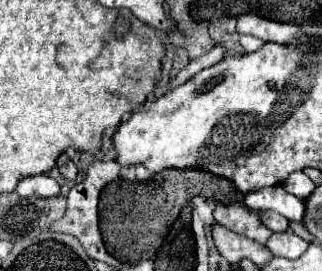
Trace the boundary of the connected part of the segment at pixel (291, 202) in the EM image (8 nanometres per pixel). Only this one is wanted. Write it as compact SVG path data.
M282 185L262 187L258 191L250 191L244 197L244 205L250 209L272 209L284 215L290 221L302 221L304 217L304 199L298 199L284 191Z

